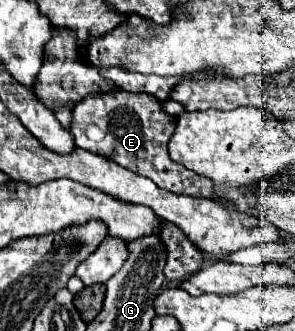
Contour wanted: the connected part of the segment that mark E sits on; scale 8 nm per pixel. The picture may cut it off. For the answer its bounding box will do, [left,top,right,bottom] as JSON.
[71,87,215,201]

